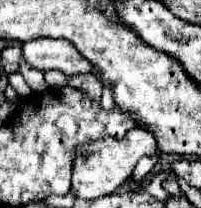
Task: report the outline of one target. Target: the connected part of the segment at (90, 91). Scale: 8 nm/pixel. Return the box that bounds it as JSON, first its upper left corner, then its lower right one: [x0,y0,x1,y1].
[69,73,103,105]

